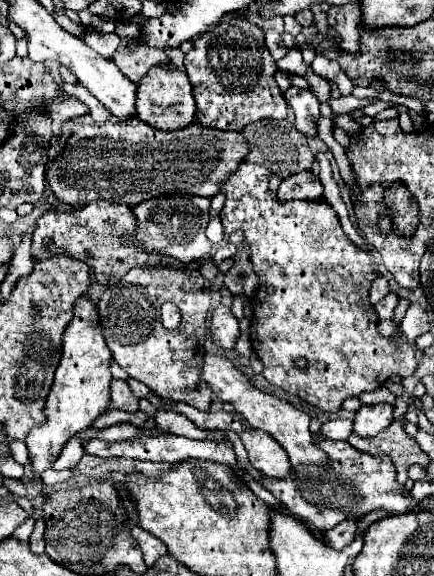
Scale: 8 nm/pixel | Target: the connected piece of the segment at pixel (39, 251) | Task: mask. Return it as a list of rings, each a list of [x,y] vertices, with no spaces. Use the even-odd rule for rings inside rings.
[[[89,203],[71,215],[69,213],[47,213],[39,219],[37,229],[33,233],[33,257],[49,259],[55,253],[65,251],[71,257],[87,263],[93,273],[93,281],[101,285],[119,283],[119,279],[137,265],[139,267],[153,265],[153,263],[165,263],[167,267],[171,263],[181,265],[173,259],[165,259],[161,255],[149,255],[147,251],[127,245],[123,241],[123,235],[133,233],[133,231],[135,231],[135,223],[133,223],[131,207],[125,207],[123,203]]]

